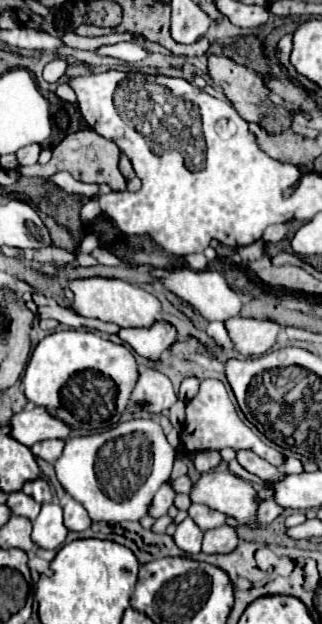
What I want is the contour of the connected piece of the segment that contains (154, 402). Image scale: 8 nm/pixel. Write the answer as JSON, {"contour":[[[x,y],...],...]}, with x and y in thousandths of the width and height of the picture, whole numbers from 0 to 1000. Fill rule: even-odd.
{"contour":[[[435,585],[429,591],[435,591],[435,604],[429,604],[429,614],[410,627],[404,643],[453,646],[460,662],[497,662],[509,655],[528,655],[553,639],[534,623],[528,607],[478,588]]]}

